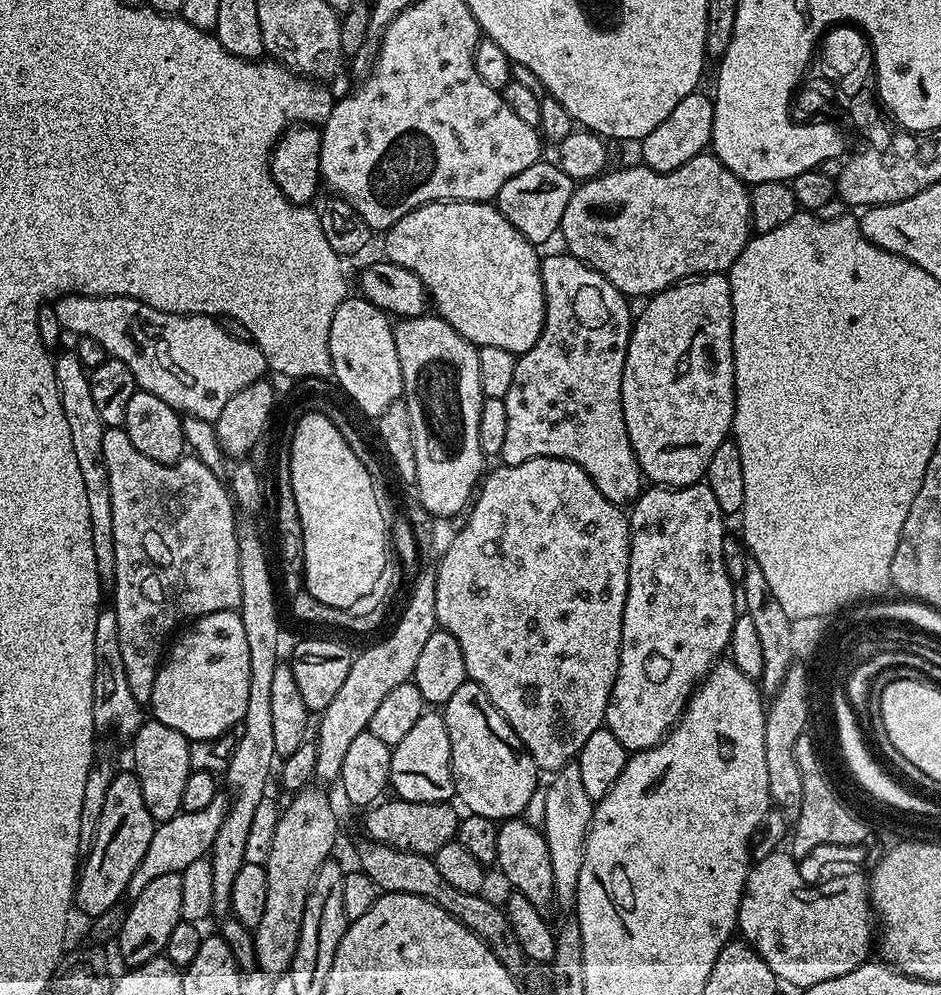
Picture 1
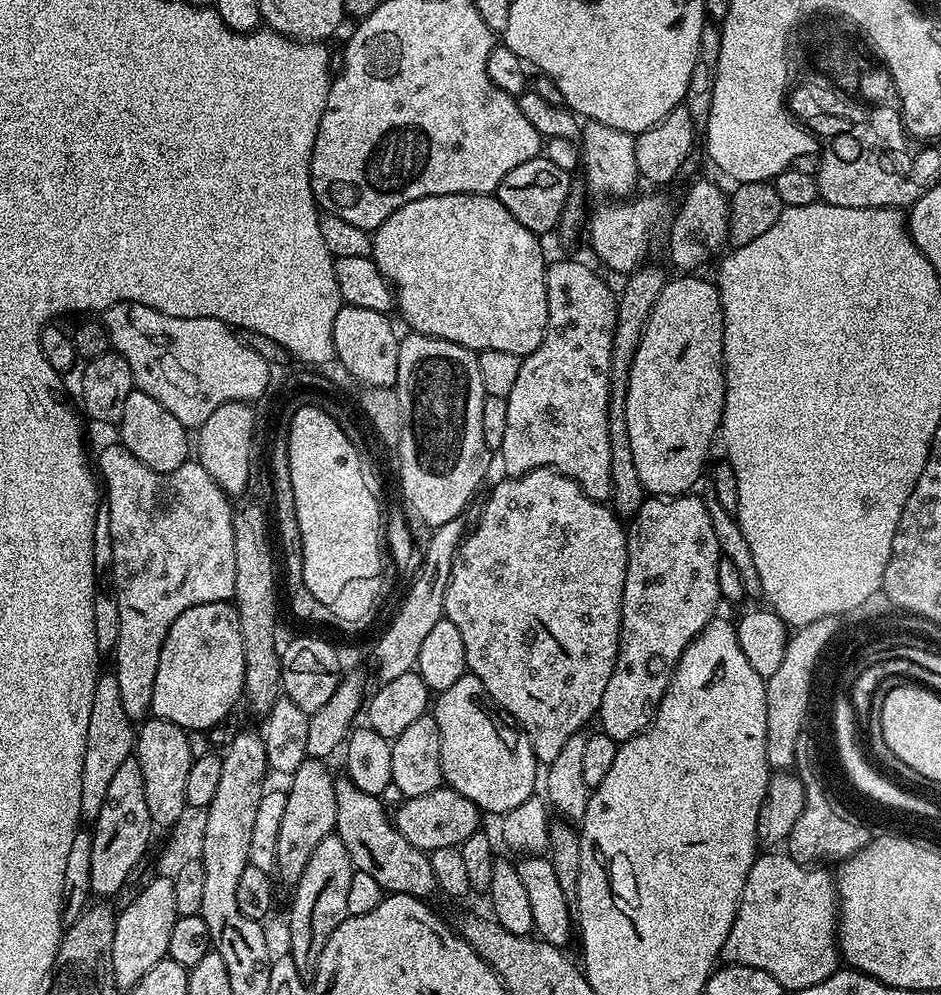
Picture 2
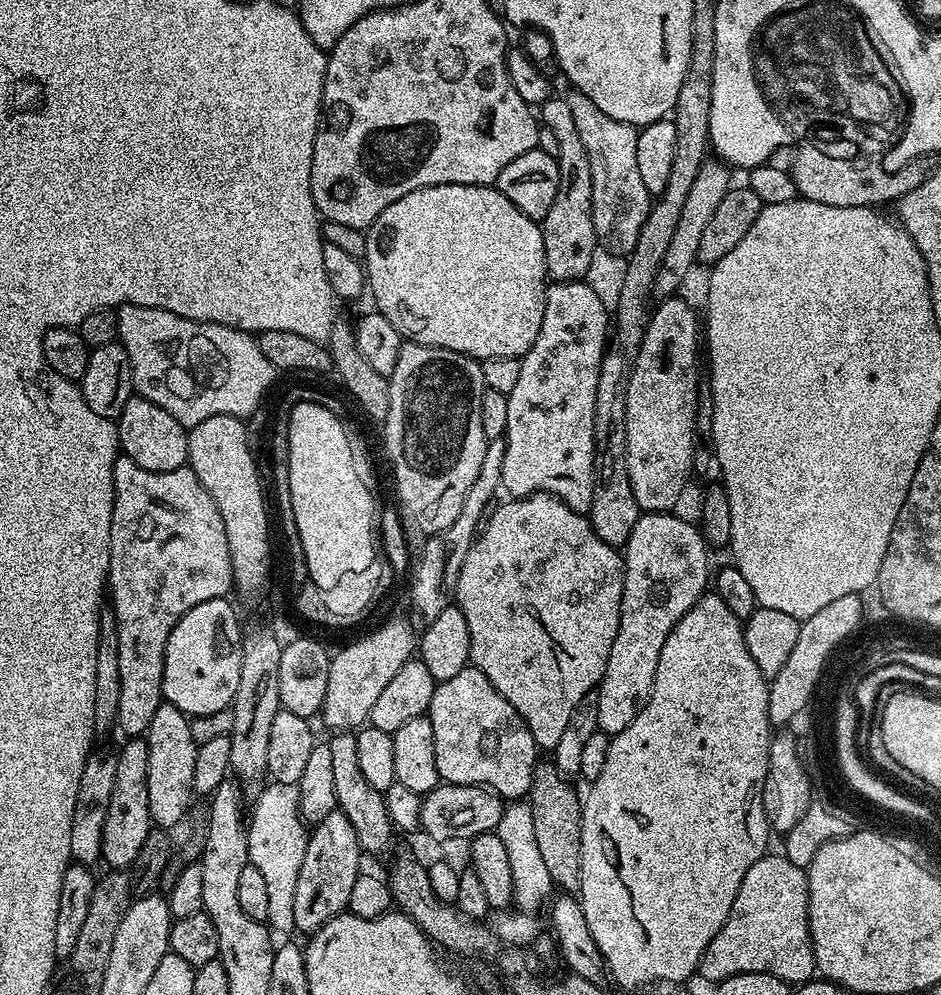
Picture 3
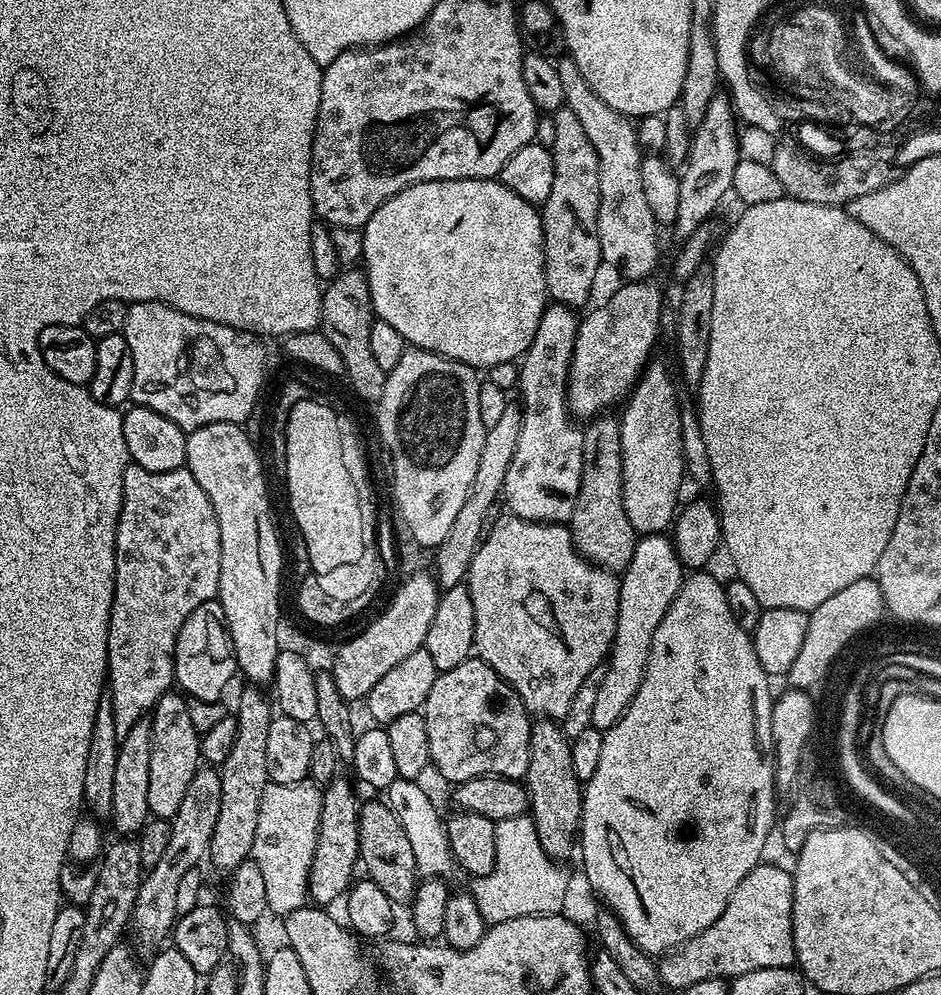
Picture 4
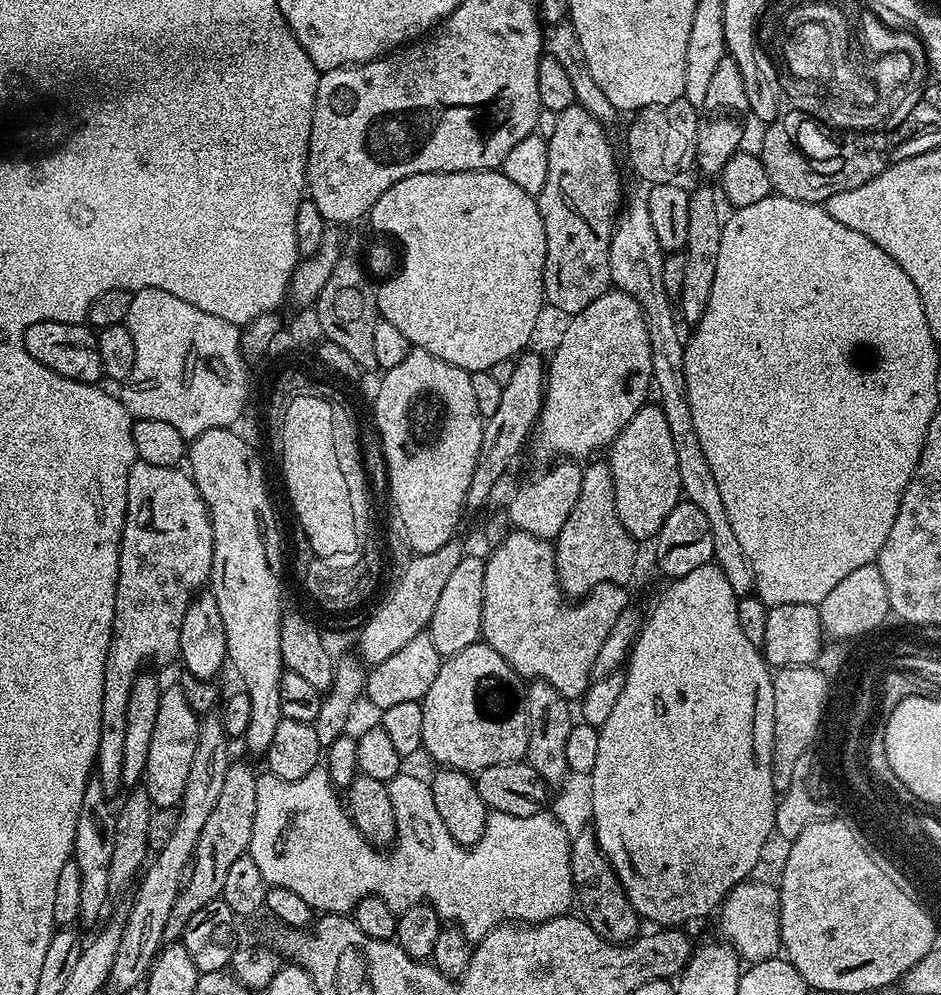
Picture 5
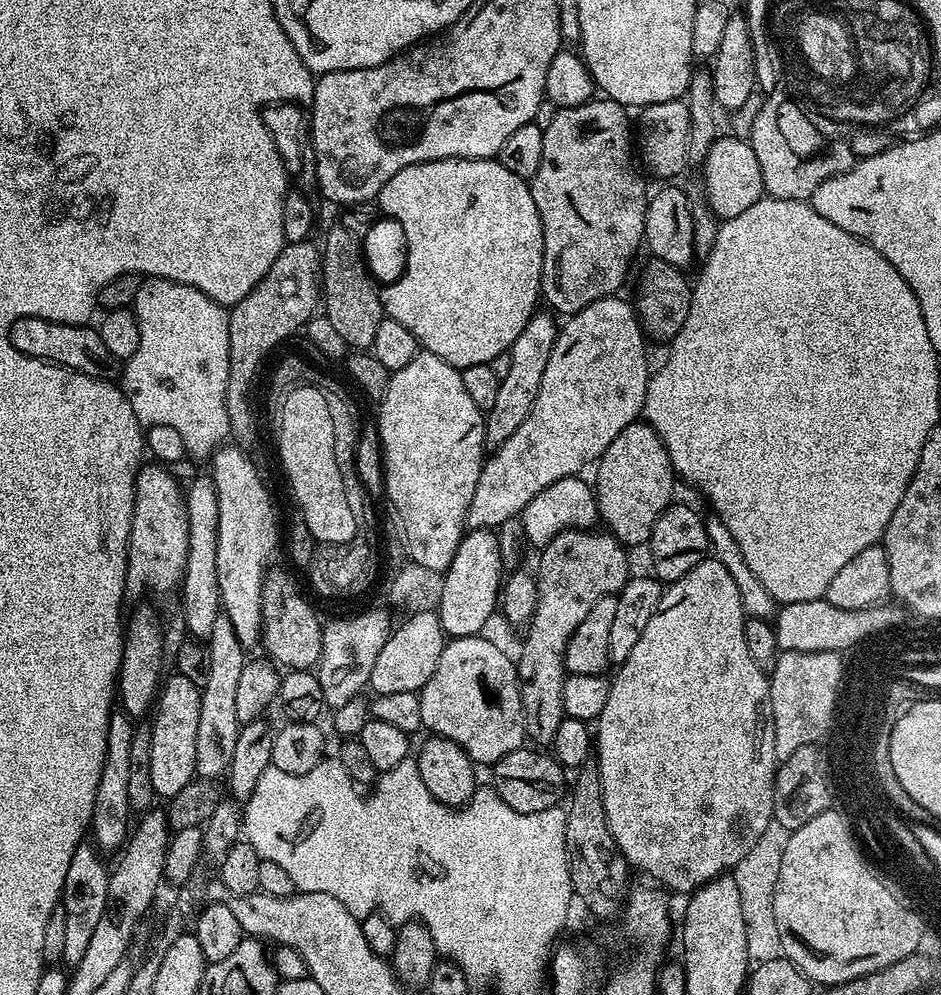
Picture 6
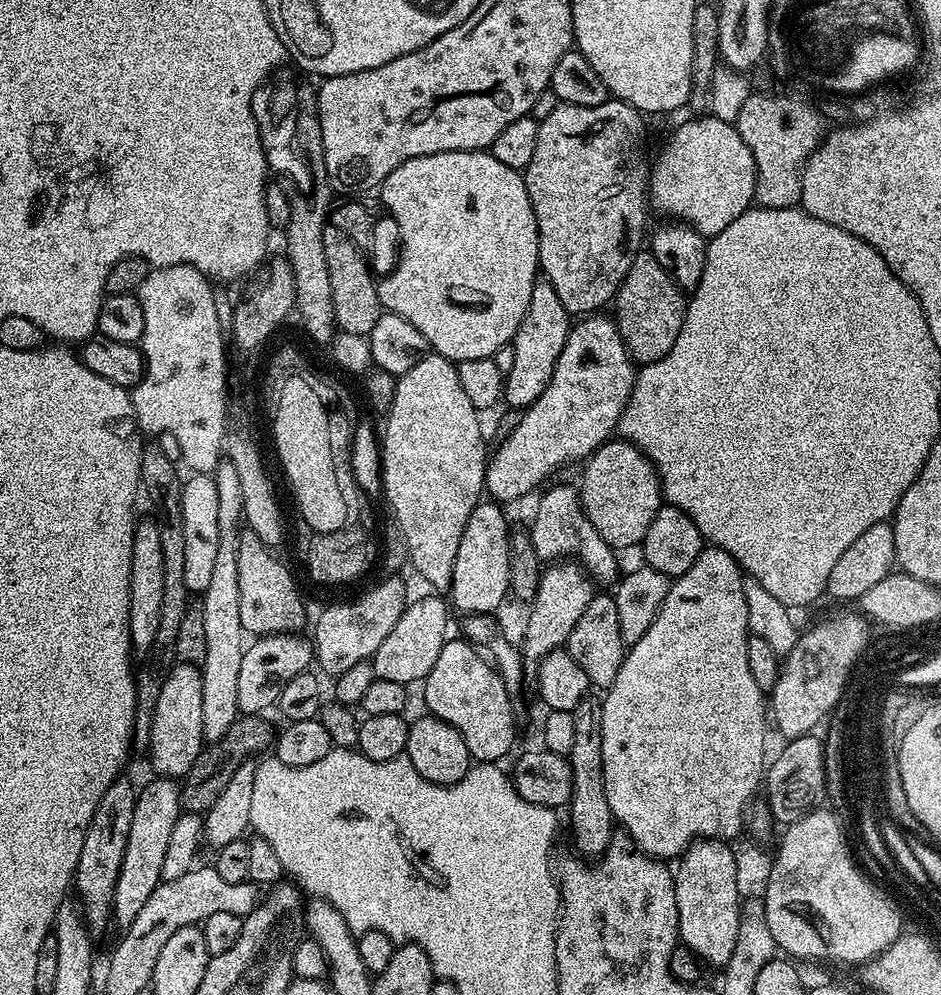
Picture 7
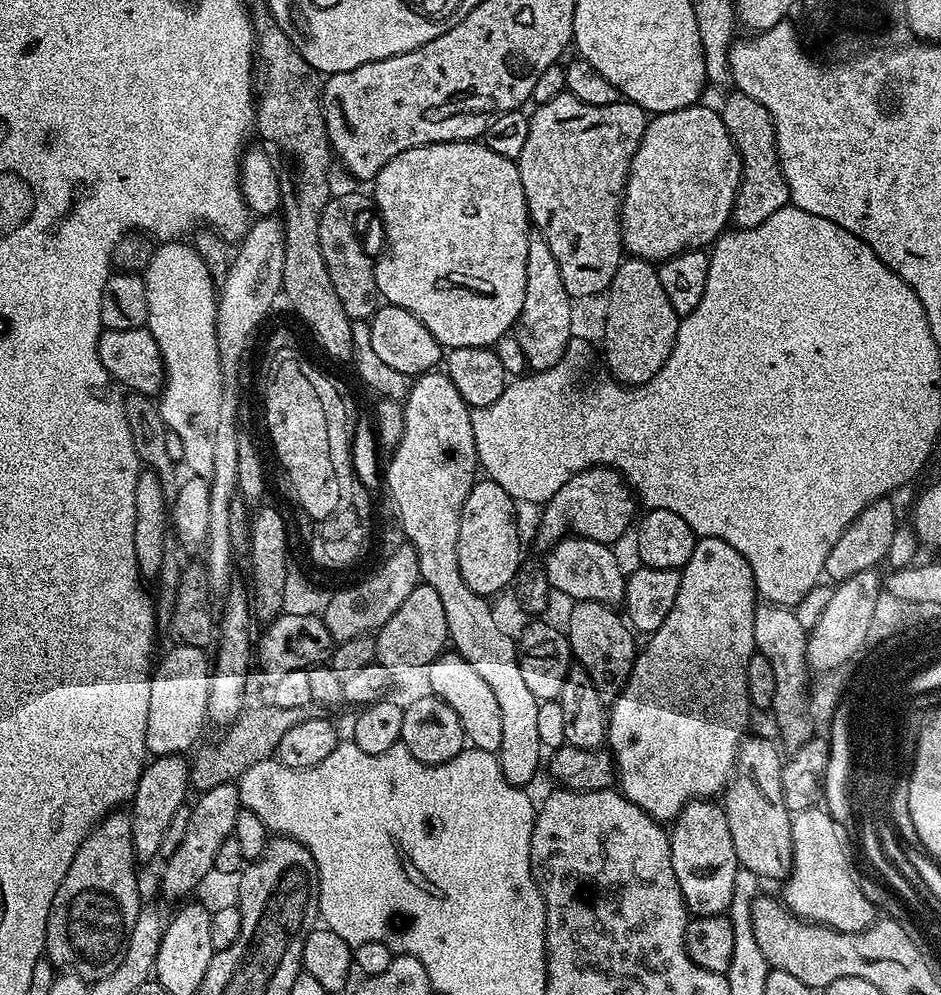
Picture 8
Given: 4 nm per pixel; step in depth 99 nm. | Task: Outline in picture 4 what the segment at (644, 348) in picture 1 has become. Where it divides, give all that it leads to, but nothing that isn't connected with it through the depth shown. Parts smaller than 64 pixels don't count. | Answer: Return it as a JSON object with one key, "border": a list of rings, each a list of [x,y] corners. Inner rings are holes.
{"border":[[[652,362],[644,369],[623,405],[624,416],[619,417],[622,438],[622,504],[626,506],[626,516],[630,518],[630,524],[637,534],[667,533],[678,515],[680,487],[686,481],[681,403],[681,397],[676,397],[676,384],[667,366]]]}

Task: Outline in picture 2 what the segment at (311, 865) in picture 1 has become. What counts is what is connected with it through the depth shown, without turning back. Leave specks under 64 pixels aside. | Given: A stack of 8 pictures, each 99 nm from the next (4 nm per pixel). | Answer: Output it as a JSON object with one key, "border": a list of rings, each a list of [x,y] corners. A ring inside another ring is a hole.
{"border":[[[306,759],[302,762],[302,766],[298,766],[298,770],[292,773],[290,777],[290,783],[292,785],[286,788],[286,811],[282,813],[282,830],[278,830],[278,850],[276,851],[276,867],[274,869],[275,875],[278,877],[280,875],[280,880],[288,886],[294,886],[298,882],[298,878],[302,878],[302,870],[306,870],[306,862],[310,862],[310,854],[314,854],[314,849],[317,848],[318,842],[322,842],[322,838],[333,835],[334,829],[336,827],[336,803],[334,802],[334,786],[336,785],[336,780],[332,772],[327,768],[327,763],[324,760],[314,760]]]}

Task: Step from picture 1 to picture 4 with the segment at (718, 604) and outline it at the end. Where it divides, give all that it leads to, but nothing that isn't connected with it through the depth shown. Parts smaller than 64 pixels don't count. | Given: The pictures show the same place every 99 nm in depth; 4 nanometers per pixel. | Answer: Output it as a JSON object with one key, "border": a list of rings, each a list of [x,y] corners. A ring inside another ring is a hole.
{"border":[[[644,534],[637,539],[633,557],[620,576],[616,638],[612,641],[612,650],[606,660],[606,678],[602,678],[602,687],[598,689],[594,701],[592,727],[606,730],[614,726],[622,714],[626,714],[632,699],[638,694],[638,688],[642,686],[650,646],[654,642],[654,630],[658,630],[685,579],[686,569],[678,558],[676,545],[667,535]]]}

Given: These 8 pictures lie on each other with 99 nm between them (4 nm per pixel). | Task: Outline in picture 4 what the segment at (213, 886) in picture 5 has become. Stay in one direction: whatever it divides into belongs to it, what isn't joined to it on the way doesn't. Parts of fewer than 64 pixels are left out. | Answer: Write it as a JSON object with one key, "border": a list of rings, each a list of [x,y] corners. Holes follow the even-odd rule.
{"border":[[[246,686],[241,692],[236,708],[234,706],[237,728],[233,749],[218,770],[222,798],[216,806],[218,817],[208,843],[206,860],[207,863],[210,862],[211,868],[222,873],[222,876],[231,875],[234,869],[251,857],[262,794],[270,782],[266,766],[266,745],[272,706],[261,692],[263,691],[256,686]]]}

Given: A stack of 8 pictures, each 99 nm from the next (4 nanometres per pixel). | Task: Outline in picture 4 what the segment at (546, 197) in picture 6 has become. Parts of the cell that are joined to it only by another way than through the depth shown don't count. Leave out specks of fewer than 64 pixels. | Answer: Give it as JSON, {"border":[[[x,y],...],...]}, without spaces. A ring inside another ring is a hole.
{"border":[[[567,106],[559,108],[552,116],[555,125],[555,141],[552,147],[554,158],[554,186],[550,190],[550,198],[542,205],[544,221],[544,277],[548,287],[548,296],[557,304],[566,304],[569,308],[579,309],[579,304],[588,300],[592,287],[596,284],[596,275],[602,269],[600,259],[600,239],[598,238],[598,154],[594,146],[590,146],[590,138],[586,138],[586,130],[582,122],[578,122],[578,114]]]}

